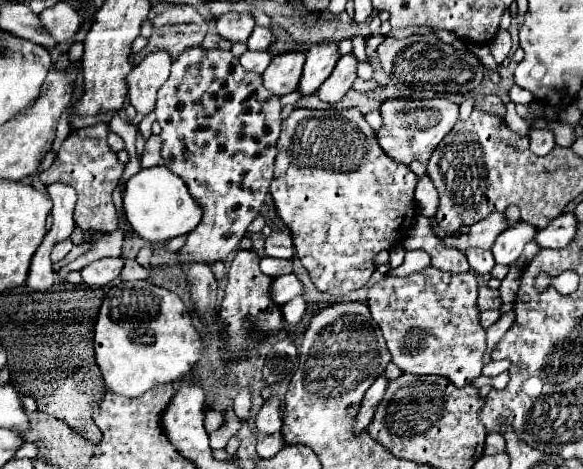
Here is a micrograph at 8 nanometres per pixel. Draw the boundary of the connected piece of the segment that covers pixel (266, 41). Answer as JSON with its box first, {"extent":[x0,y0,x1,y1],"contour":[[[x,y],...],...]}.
{"extent":[247,26,271,50],"contour":[[[255,26],[251,38],[247,40],[247,48],[249,50],[269,50],[269,44],[271,44],[271,30]]]}

